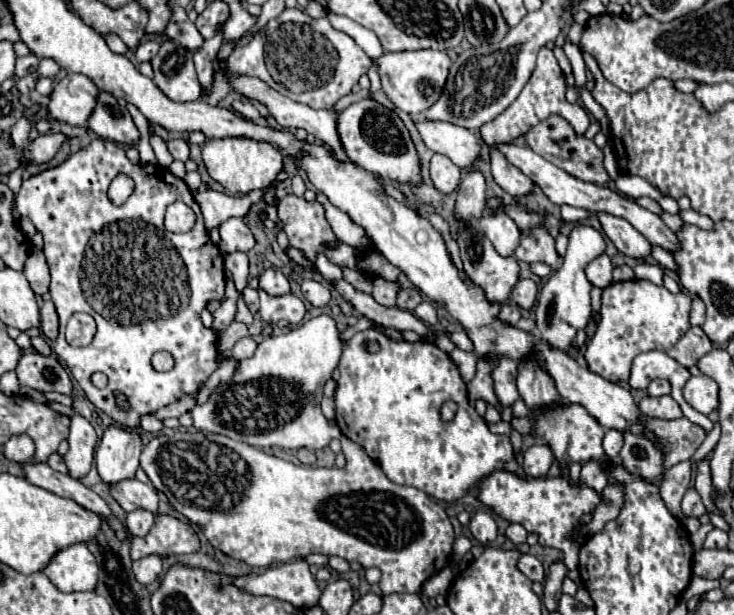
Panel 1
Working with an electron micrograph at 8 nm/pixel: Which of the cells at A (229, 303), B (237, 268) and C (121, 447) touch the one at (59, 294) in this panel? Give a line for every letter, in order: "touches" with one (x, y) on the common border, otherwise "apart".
A: touches (223, 290)
B: touches (223, 263)
C: touches (126, 427)

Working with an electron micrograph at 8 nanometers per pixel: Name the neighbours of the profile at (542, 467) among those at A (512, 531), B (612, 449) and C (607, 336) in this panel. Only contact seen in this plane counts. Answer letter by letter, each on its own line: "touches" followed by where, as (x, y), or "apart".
A: apart
B: apart
C: apart

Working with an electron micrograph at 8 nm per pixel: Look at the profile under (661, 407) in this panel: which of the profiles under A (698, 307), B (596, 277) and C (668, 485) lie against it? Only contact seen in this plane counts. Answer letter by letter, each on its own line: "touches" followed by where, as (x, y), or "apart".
A: apart
B: apart
C: apart

